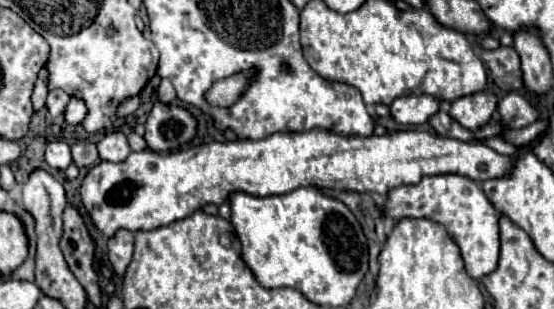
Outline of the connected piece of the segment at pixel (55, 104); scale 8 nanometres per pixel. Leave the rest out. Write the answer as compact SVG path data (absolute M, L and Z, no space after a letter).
M50 90L48 98L46 98L46 108L48 108L48 112L52 116L60 116L64 112L68 100L70 100L70 96L66 92L62 92L62 90Z

